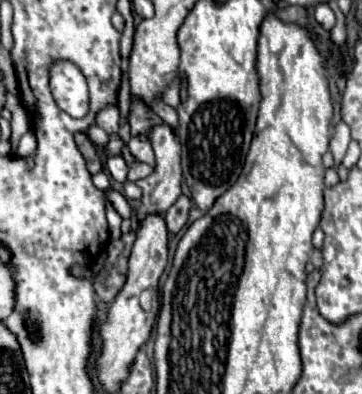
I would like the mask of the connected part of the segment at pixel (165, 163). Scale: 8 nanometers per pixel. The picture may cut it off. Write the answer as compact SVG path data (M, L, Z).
M161 122L159 126L153 126L149 130L147 138L153 144L157 166L155 166L155 171L148 178L136 182L143 192L143 198L141 198L143 204L139 208L139 218L143 218L143 214L149 213L165 214L167 208L181 194L181 142L179 142L179 136L175 134L175 130L167 122Z

